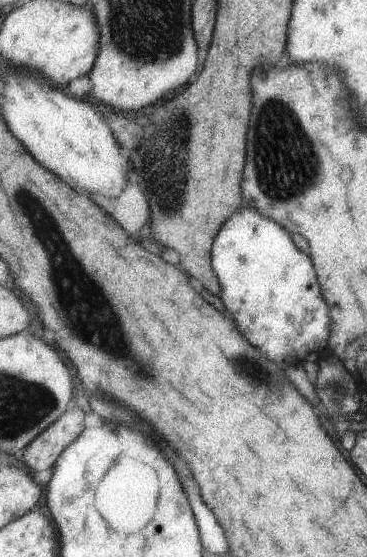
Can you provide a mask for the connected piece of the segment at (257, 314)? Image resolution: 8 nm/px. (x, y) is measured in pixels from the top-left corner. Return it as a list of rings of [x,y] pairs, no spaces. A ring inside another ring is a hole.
[[[242,204],[242,207],[226,221],[213,243],[212,265],[222,285],[220,296],[224,299],[228,311],[238,321],[238,327],[242,329],[243,334],[246,333],[250,343],[260,347],[266,357],[274,363],[283,367],[302,365],[308,361],[312,353],[317,354],[320,362],[326,355],[333,353],[328,343],[332,333],[330,306],[322,295],[316,267],[312,259],[296,245],[292,234],[284,225]]]

